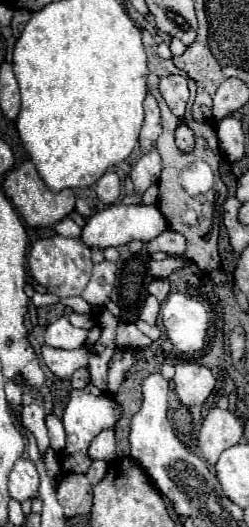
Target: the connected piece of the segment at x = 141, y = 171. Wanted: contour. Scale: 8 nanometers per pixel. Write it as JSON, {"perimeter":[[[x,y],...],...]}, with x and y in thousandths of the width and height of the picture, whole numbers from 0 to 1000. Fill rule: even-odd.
{"perimeter":[[[631,279],[606,283],[606,290],[574,290],[574,298],[550,306],[550,313],[526,321],[526,340],[542,351],[542,366],[534,370],[502,370],[494,385],[558,385],[582,359],[614,347],[639,343],[647,332],[647,298],[631,290]]]}

